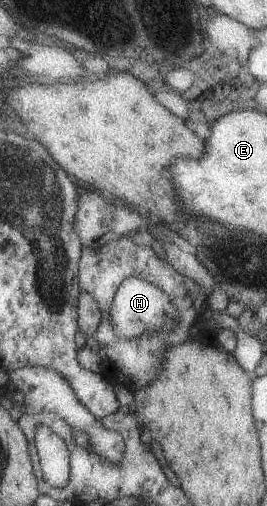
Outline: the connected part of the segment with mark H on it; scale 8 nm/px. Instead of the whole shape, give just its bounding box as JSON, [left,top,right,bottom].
[110,276,178,339]

